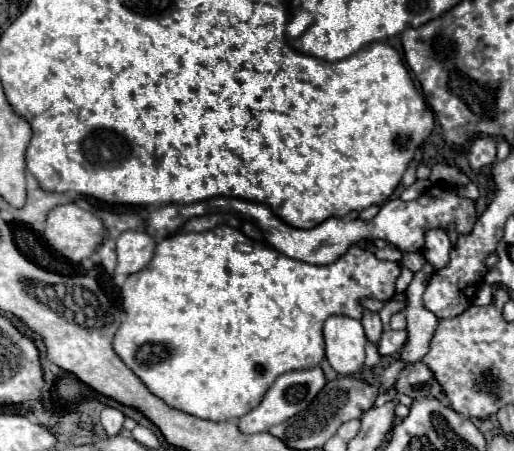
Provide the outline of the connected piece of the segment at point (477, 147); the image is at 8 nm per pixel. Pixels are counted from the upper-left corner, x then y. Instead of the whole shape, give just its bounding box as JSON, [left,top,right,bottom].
[468,135,496,169]

